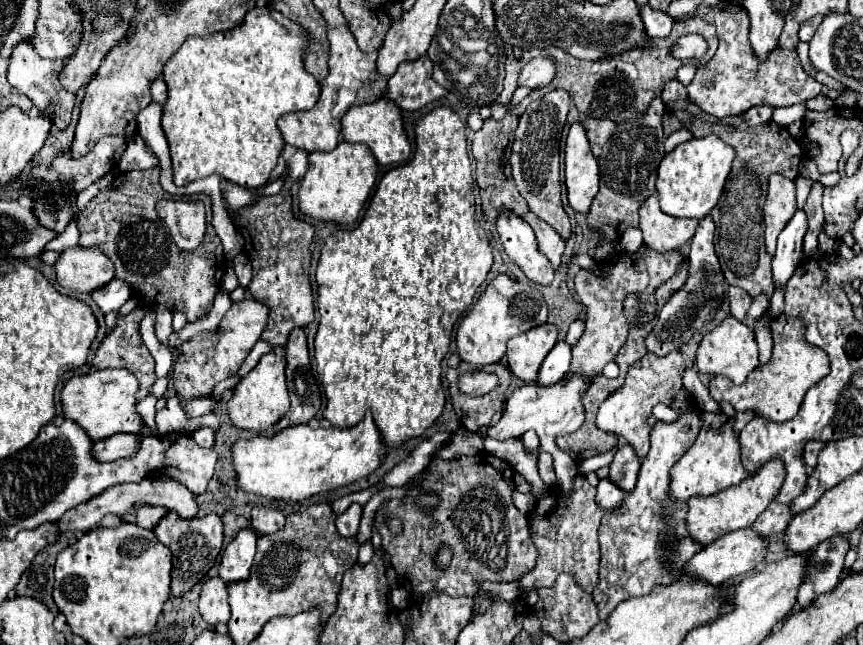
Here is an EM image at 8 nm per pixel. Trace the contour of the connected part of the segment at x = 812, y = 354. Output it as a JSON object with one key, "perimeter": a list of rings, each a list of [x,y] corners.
{"perimeter":[[[779,315],[773,321],[773,357],[767,365],[757,367],[749,373],[747,381],[735,385],[727,377],[713,377],[709,383],[711,397],[715,401],[729,401],[735,411],[757,411],[757,415],[771,421],[789,421],[797,415],[801,401],[809,387],[821,381],[829,373],[829,357],[825,351],[809,345],[805,341],[805,327],[801,319]]]}

